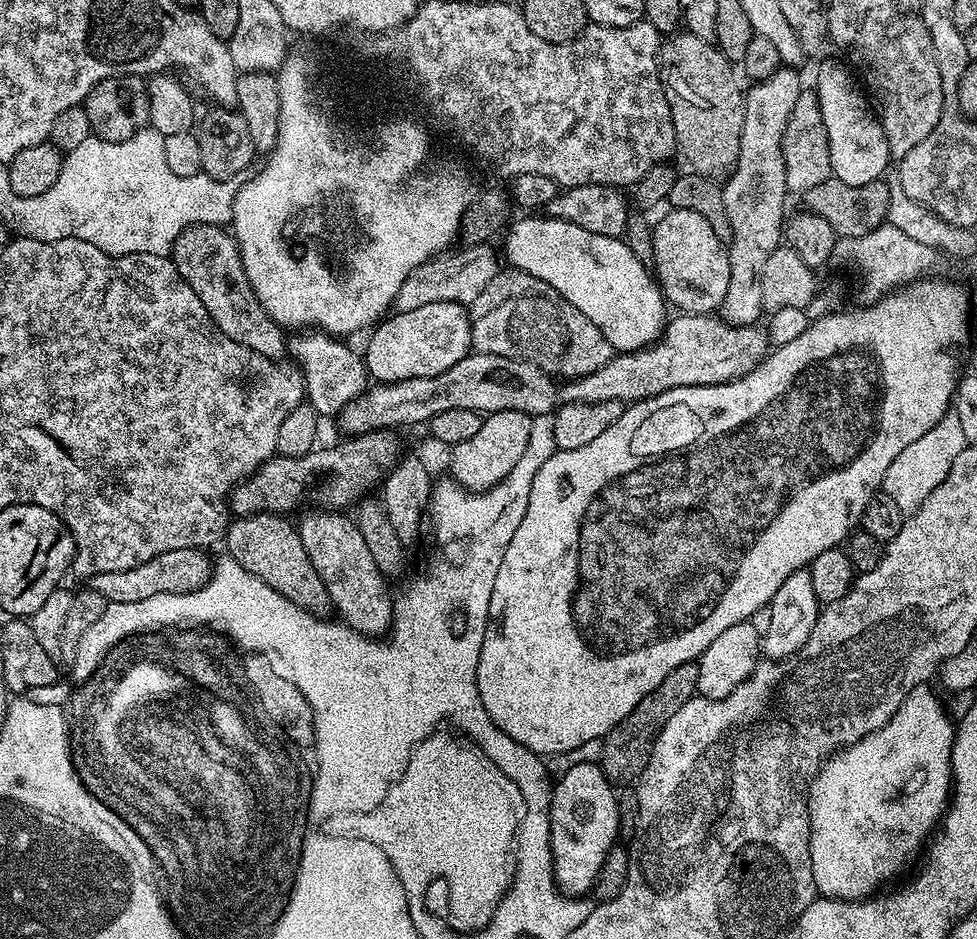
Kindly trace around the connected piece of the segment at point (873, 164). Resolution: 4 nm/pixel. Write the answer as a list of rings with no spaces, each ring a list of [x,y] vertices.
[[[841,59],[826,60],[816,72],[814,91],[819,98],[826,134],[830,142],[833,177],[848,186],[864,186],[881,179],[892,157],[877,111],[873,108],[855,71]]]

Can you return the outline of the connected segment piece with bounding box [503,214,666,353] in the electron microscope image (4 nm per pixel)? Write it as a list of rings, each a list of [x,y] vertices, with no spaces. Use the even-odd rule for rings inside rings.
[[[524,214],[511,221],[504,240],[503,255],[513,269],[534,278],[542,278],[558,294],[562,294],[610,342],[617,353],[637,352],[660,338],[666,323],[666,301],[659,283],[650,271],[630,250],[623,239],[594,234],[574,222],[553,220],[544,214]]]

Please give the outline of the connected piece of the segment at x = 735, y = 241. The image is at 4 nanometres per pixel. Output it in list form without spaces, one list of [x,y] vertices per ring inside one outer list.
[[[782,66],[770,78],[755,81],[744,94],[744,121],[742,122],[742,142],[738,146],[738,162],[736,170],[723,181],[724,201],[726,202],[726,218],[730,218],[732,238],[727,245],[730,258],[730,286],[726,290],[726,298],[720,303],[719,315],[728,324],[755,325],[764,312],[762,302],[762,269],[766,266],[766,258],[775,248],[781,247],[782,229],[786,223],[784,203],[790,199],[786,186],[786,162],[782,158],[782,138],[786,134],[786,122],[790,122],[790,110],[794,110],[794,102],[798,102],[798,94],[802,91],[800,76],[795,67]]]

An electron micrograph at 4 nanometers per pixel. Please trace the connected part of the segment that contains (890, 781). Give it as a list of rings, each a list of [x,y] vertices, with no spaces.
[[[921,686],[912,690],[902,702],[902,706],[898,706],[894,718],[890,718],[890,722],[886,722],[886,726],[866,734],[866,738],[840,749],[839,752],[833,752],[826,761],[826,767],[819,773],[820,788],[811,790],[810,796],[806,798],[806,803],[808,806],[808,821],[810,822],[810,862],[814,870],[816,891],[821,897],[830,900],[867,900],[877,895],[885,887],[883,884],[887,880],[894,879],[915,858],[916,851],[920,847],[920,851],[925,847],[926,841],[933,835],[938,821],[943,817],[950,803],[950,793],[952,791],[954,721],[945,711],[945,705],[941,698],[939,700],[930,689],[931,687]]]

